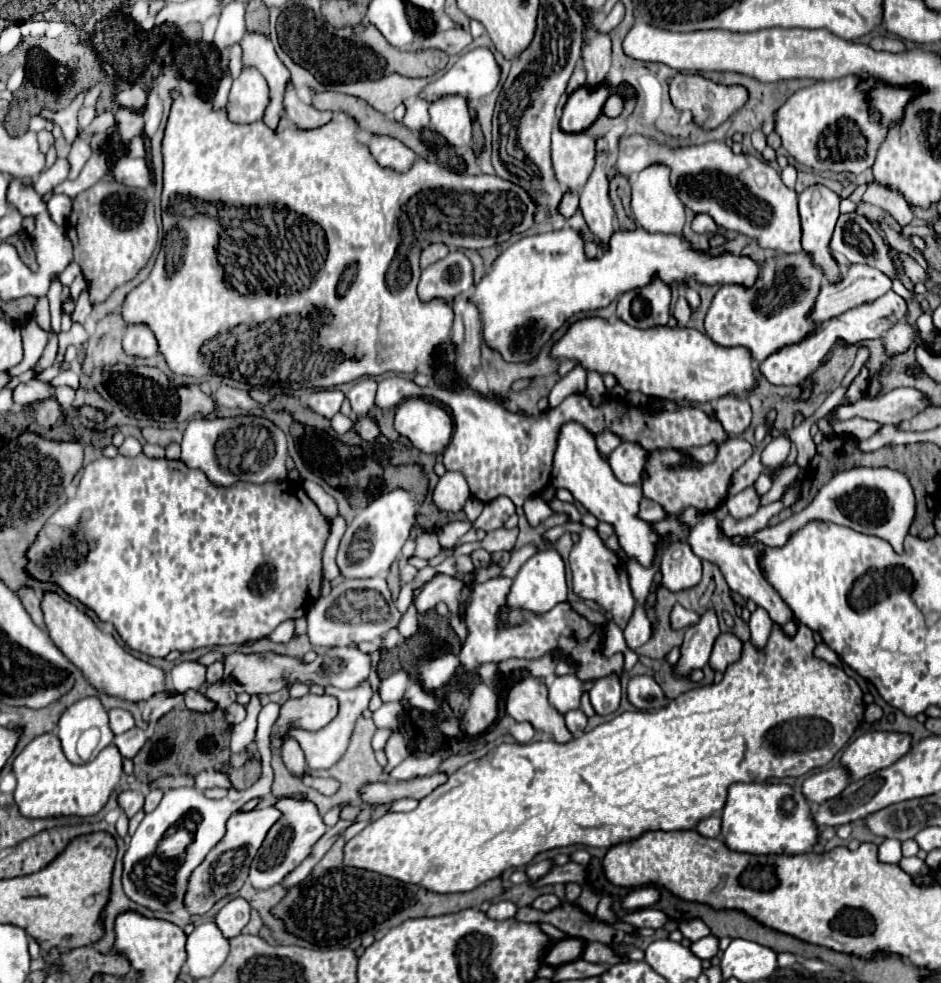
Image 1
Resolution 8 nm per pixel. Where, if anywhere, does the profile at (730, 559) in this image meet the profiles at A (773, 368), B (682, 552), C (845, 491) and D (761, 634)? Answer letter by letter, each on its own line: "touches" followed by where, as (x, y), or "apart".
A: apart
B: touches (691, 549)
C: touches (740, 546)
D: touches (766, 614)

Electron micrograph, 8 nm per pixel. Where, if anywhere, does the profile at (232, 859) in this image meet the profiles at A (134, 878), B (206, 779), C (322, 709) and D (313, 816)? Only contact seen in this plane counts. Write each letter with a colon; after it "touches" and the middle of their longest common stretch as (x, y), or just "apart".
A: touches (203, 859)
B: apart
C: apart
D: touches (263, 839)

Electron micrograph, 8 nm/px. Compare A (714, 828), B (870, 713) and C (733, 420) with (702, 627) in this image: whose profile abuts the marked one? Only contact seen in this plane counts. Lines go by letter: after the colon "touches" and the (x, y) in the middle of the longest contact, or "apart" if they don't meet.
A: apart
B: apart
C: apart

